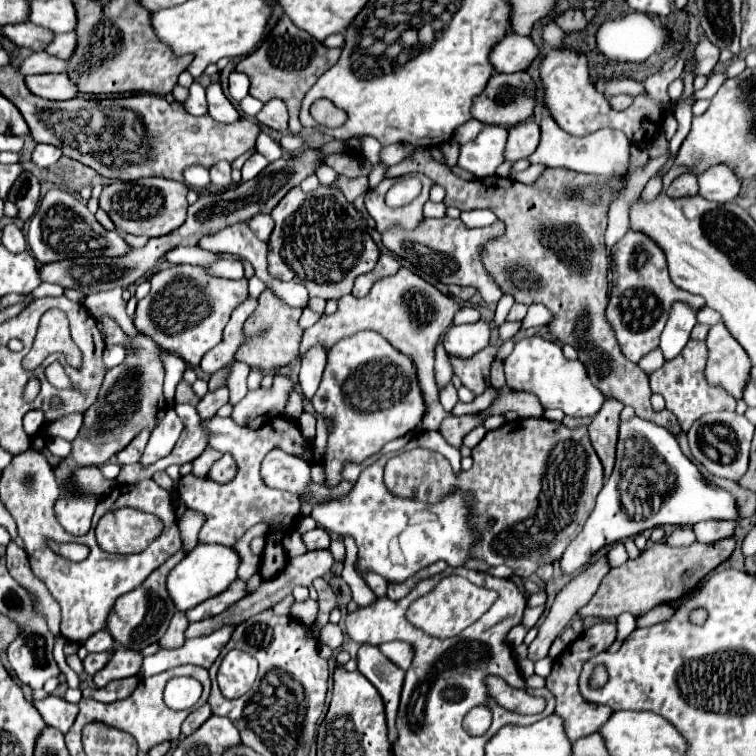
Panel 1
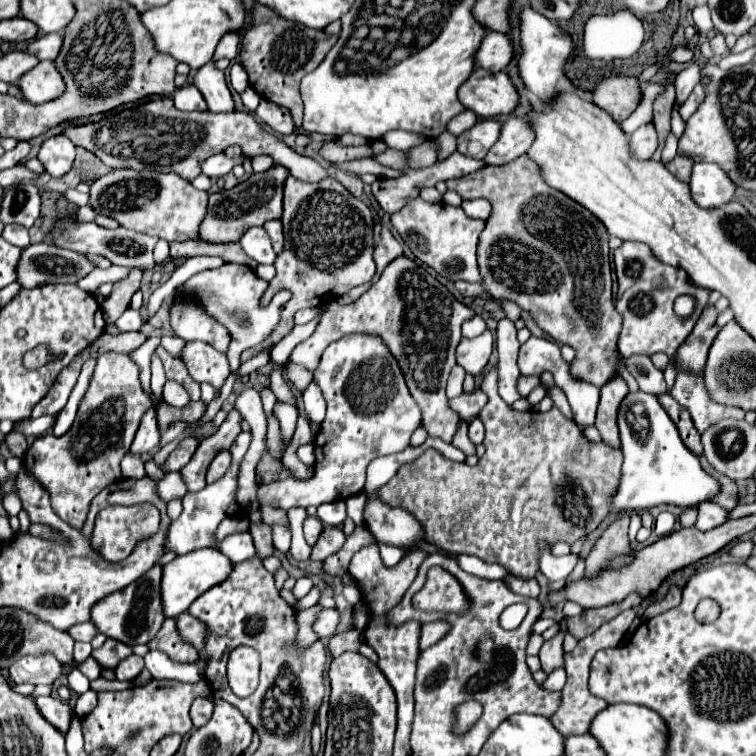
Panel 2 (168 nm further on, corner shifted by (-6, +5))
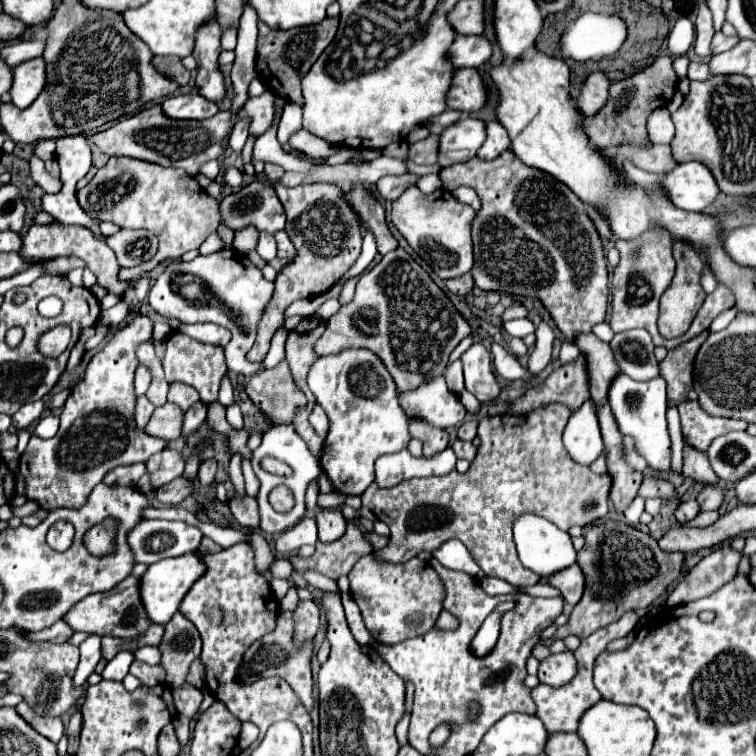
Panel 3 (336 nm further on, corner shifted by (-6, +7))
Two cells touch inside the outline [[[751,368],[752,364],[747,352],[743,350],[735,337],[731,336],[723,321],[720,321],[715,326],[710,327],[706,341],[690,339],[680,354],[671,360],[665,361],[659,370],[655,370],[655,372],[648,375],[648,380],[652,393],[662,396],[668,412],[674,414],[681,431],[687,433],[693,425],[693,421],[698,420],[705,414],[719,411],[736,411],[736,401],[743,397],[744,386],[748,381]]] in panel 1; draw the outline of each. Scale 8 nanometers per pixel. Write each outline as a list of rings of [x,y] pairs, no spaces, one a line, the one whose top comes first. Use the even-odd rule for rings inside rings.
[[[723,321],[710,327],[706,338],[709,350],[705,376],[711,384],[720,385],[736,401],[743,397],[743,390],[752,368],[747,352],[731,336]]]
[[[690,339],[683,351],[665,361],[659,370],[648,375],[652,393],[662,396],[666,409],[674,414],[682,432],[688,432],[694,420],[710,412],[736,411],[736,399],[720,385],[711,384],[705,376],[709,350],[706,341]]]

